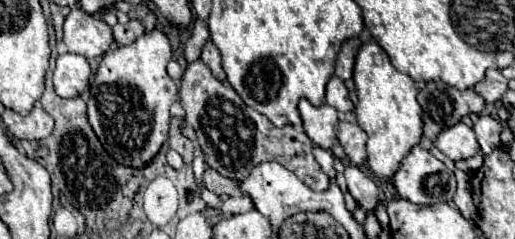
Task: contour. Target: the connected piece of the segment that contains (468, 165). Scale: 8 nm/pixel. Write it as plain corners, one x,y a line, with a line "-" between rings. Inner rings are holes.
474,155
474,157
470,157
470,159
456,161
456,167
462,169
462,171
466,171
466,173
474,173
474,171
478,171
478,169
482,167
482,161
484,161
482,155

